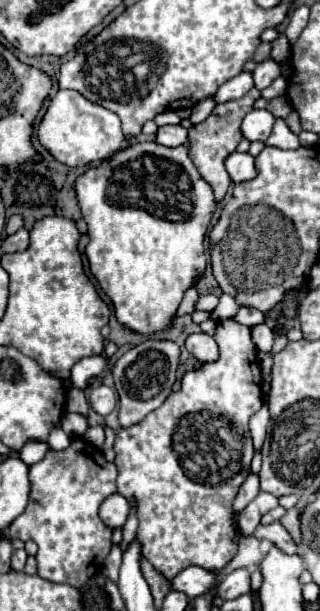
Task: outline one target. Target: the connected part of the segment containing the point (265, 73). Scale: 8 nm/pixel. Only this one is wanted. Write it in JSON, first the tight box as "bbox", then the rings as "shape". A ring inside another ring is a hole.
{"bbox":[253,59,281,91],"shape":[[[267,59],[263,63],[259,63],[253,71],[253,81],[255,81],[255,87],[259,91],[263,91],[265,87],[269,87],[277,77],[281,75],[281,67],[273,61],[273,59]]]}

